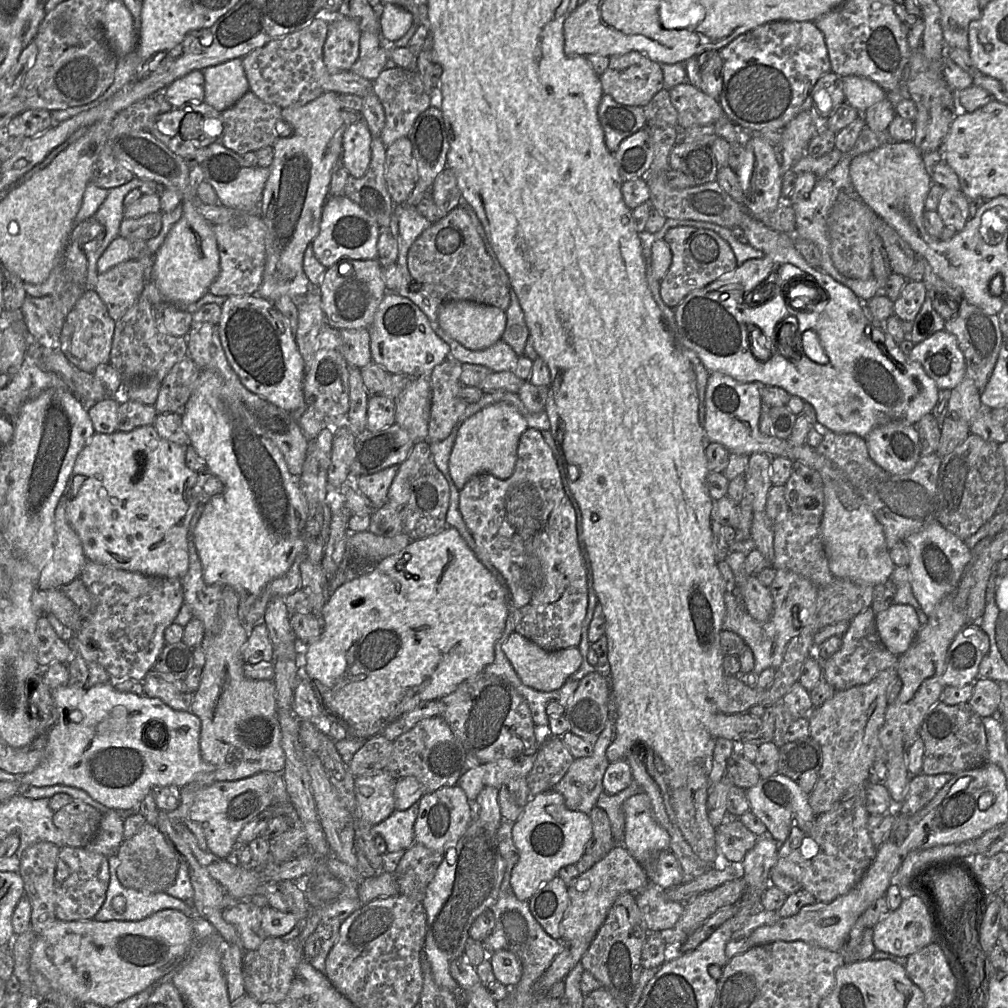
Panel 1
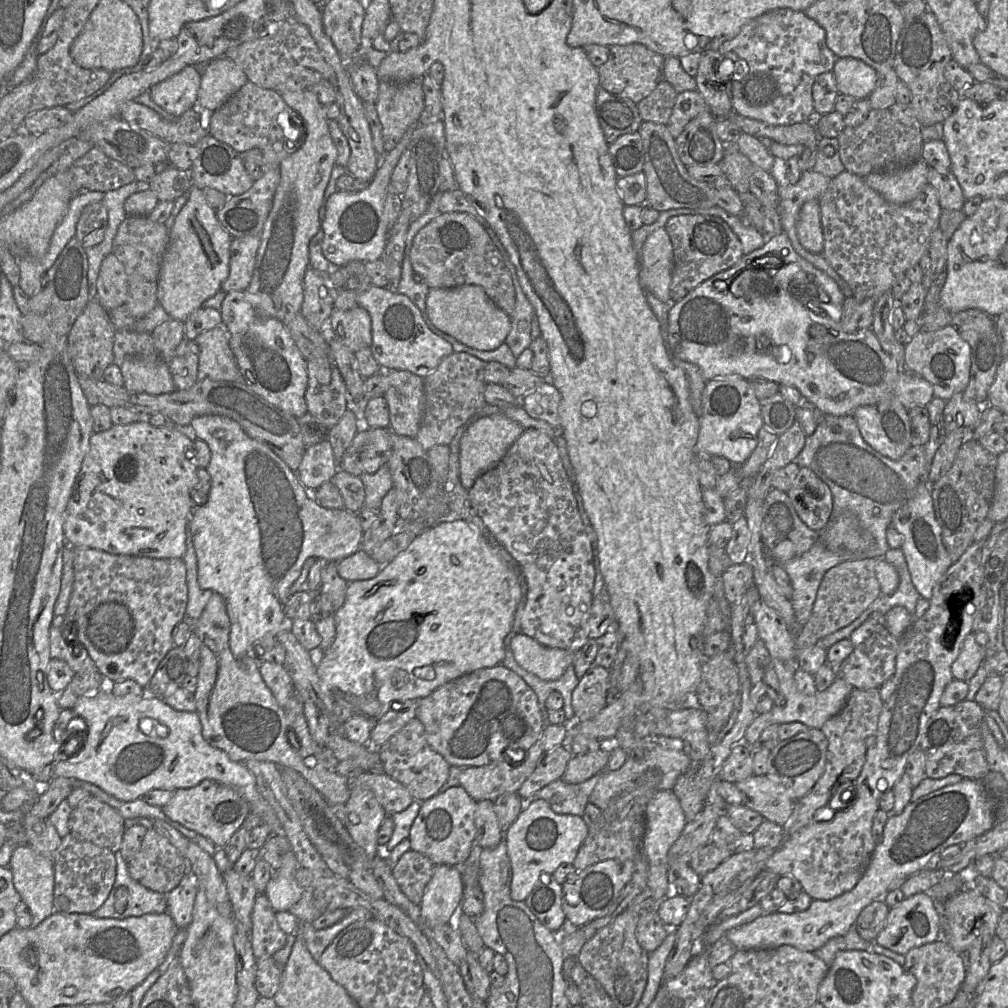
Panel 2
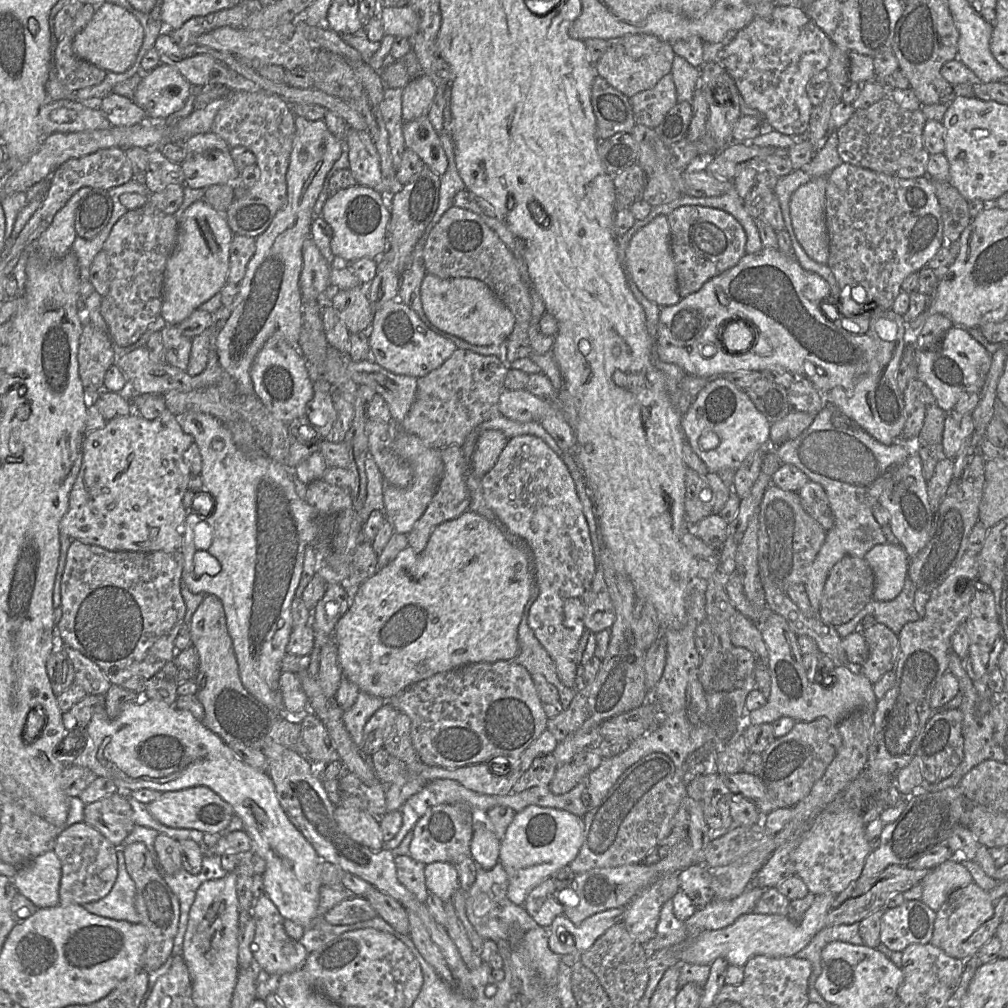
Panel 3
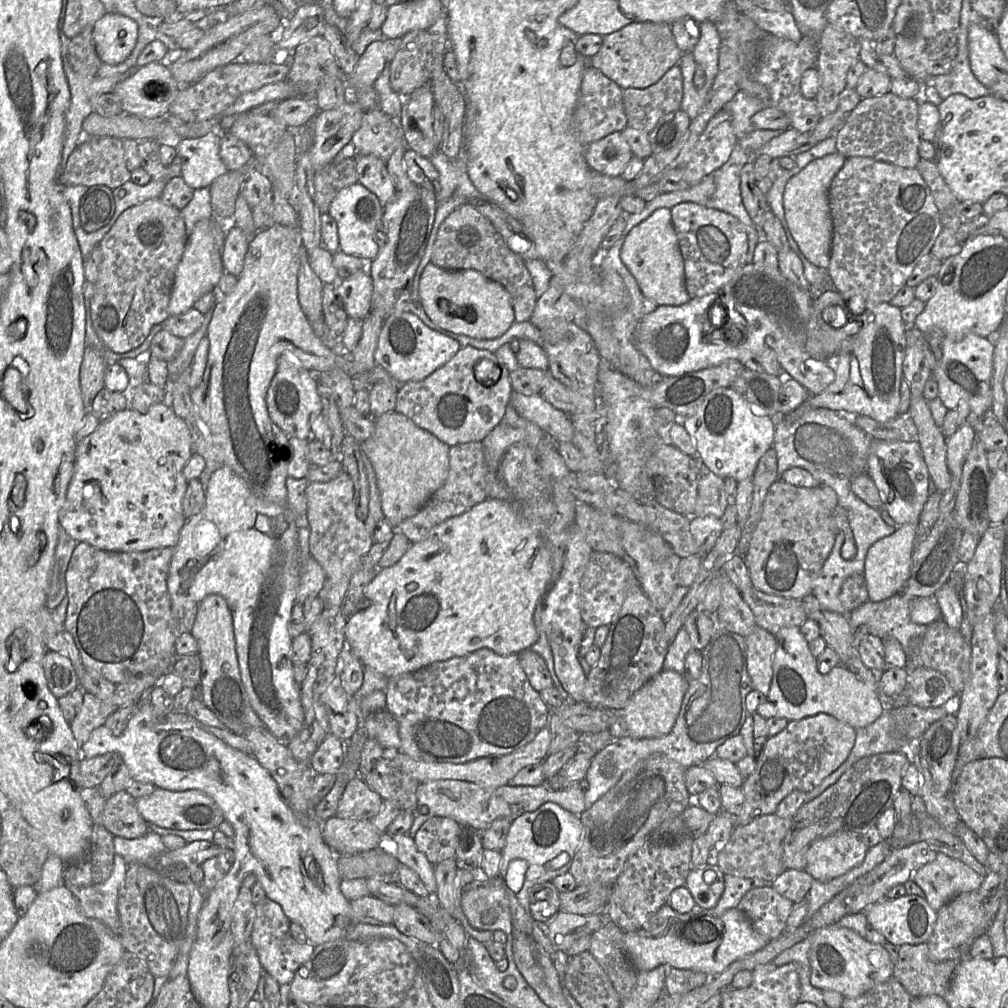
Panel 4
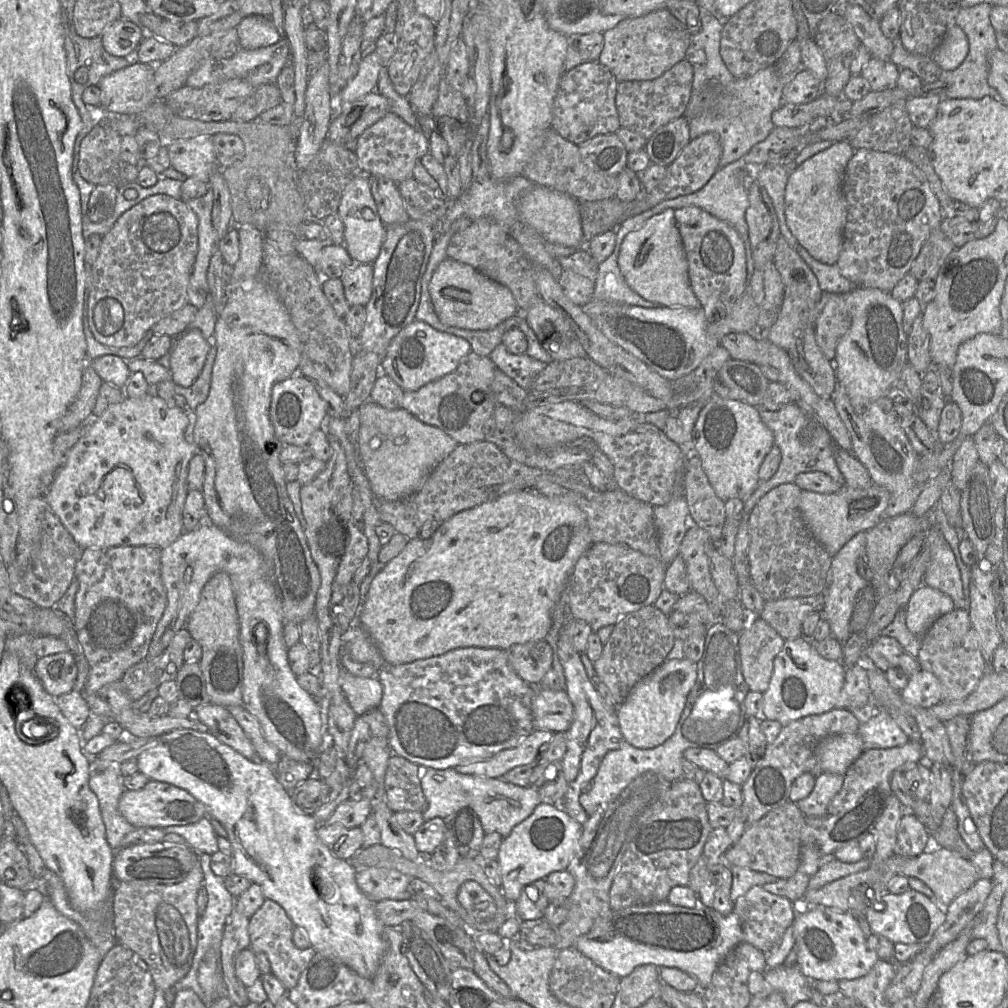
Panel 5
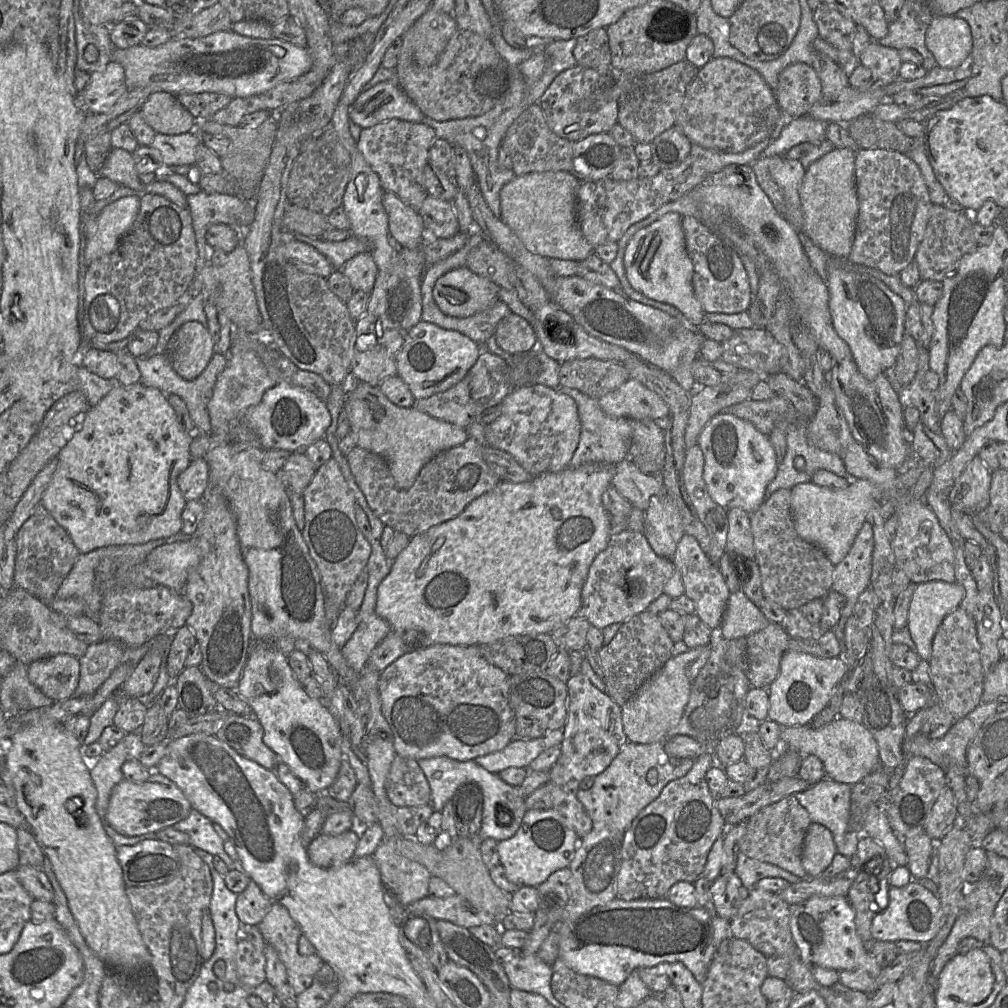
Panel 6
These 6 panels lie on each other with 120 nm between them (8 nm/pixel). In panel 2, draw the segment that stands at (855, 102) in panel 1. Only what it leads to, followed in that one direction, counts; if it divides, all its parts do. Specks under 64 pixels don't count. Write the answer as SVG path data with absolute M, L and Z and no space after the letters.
M852 57L837 58L832 73L838 92L857 100L869 98L877 82L876 70Z

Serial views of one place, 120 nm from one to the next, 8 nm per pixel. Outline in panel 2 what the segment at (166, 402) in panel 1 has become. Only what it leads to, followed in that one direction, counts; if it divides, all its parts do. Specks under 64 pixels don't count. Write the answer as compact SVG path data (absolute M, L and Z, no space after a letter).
M183 339L169 365L176 390L186 390L197 383L199 349L193 340Z

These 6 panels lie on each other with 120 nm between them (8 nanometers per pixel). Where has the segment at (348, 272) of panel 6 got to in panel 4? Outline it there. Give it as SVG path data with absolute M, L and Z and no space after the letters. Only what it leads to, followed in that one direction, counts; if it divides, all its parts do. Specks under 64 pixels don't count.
M368 267L336 285L348 317L364 320L372 311L373 282Z

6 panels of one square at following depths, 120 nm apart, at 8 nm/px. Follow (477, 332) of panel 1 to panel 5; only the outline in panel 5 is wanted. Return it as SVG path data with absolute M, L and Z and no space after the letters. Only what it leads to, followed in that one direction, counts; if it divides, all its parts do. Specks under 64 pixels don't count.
M446 258L436 268L429 292L440 321L467 330L490 330L520 311L512 292L468 264Z

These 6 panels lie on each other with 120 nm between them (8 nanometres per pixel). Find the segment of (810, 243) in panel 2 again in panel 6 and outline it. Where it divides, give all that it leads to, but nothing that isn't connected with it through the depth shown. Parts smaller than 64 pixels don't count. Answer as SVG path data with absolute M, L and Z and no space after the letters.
M834 147L806 169L799 189L804 214L802 232L828 256L838 259L848 257L856 230L855 154L852 149Z

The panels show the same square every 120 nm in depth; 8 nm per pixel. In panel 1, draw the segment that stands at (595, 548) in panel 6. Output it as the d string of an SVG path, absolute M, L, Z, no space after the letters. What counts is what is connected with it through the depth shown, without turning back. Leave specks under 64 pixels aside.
M446 526L440 532L419 540L412 540L400 552L385 557L369 573L347 580L333 591L322 609L322 633L318 640L301 646L302 676L311 683L314 693L322 707L322 725L331 721L342 724L347 737L368 739L381 733L390 723L402 714L414 709L421 702L440 700L471 678L481 674L495 658L495 643L501 637L506 621L513 617L514 607L506 586L499 580L499 573L493 566L465 542L459 531Z

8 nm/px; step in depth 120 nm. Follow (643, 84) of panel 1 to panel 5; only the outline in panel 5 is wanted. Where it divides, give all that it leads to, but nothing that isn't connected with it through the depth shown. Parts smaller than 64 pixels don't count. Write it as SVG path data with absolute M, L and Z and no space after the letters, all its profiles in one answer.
M667 8L654 10L640 17L624 19L605 31L598 62L606 66L618 82L653 80L685 60L691 36Z

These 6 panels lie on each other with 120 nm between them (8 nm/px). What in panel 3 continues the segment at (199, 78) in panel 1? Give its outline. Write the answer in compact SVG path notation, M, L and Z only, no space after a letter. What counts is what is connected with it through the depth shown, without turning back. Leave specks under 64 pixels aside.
M160 63L144 74L136 88L133 102L145 112L147 118L165 120L185 105L192 94L192 87L175 67Z

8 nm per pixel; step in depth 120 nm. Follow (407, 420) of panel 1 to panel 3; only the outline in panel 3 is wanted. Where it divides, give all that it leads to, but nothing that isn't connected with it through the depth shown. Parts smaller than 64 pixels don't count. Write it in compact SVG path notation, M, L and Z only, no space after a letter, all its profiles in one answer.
M371 359L350 360L347 372L356 384L368 385L381 394L389 404L393 421L402 423L415 400L418 378L394 374Z

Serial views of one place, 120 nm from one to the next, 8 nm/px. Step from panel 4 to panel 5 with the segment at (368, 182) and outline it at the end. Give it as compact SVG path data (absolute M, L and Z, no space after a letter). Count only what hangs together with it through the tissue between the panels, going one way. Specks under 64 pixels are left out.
M367 175L378 215L385 226L404 223L409 219L397 184L380 175Z

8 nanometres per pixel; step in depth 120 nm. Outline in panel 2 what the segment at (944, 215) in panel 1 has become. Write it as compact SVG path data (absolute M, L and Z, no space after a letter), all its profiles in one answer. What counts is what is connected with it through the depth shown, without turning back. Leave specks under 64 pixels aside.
M929 167L928 183L936 189L942 210L963 210L966 199L951 170L940 173Z

